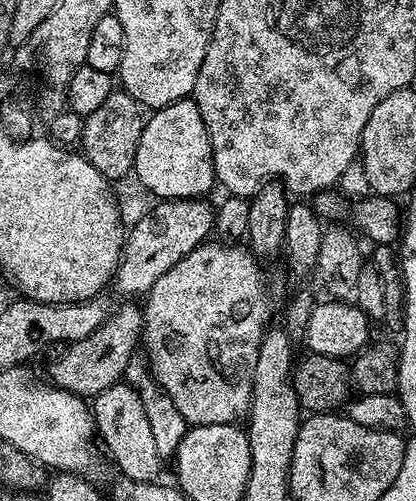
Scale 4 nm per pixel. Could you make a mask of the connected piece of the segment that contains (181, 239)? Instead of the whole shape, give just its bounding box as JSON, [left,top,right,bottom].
[112,198,216,298]

